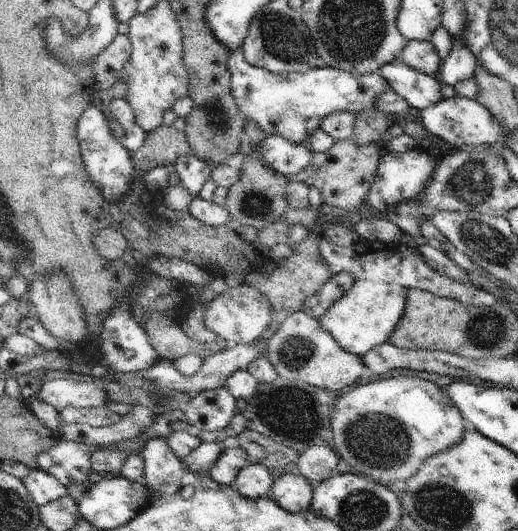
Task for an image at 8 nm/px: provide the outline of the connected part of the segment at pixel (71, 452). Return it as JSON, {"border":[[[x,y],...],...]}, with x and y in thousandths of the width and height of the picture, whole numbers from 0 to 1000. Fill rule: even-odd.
{"border":[[[116,825],[110,840],[73,859],[71,878],[110,900],[122,915],[131,917],[135,911],[149,911],[149,908],[168,911],[172,895],[180,889],[178,849],[170,836]]]}

